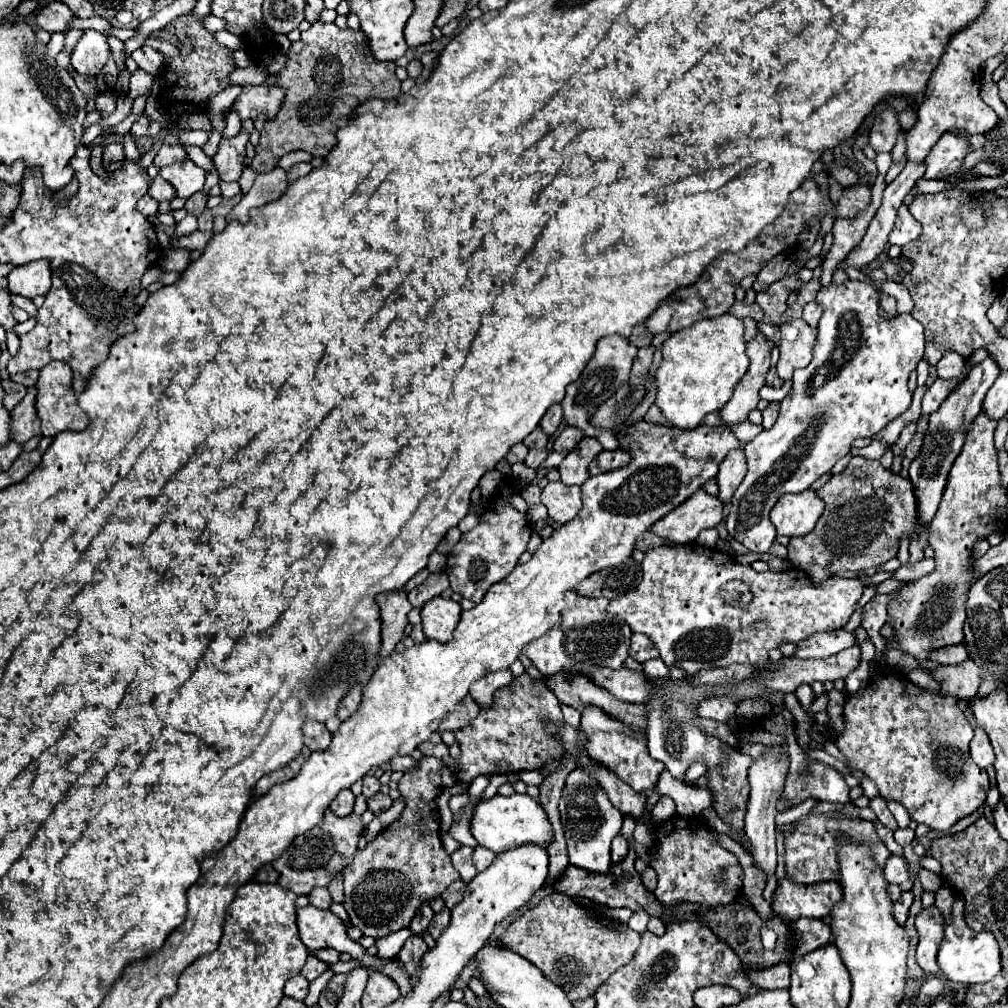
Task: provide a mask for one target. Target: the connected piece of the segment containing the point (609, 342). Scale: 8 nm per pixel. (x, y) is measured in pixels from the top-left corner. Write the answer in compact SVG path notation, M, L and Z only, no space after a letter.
M617 334L615 336L605 336L605 338L601 338L597 342L597 350L595 350L593 358L585 366L585 370L577 378L577 382L567 386L567 394L565 394L563 402L561 402L561 406L563 406L563 420L565 420L567 426L577 426L577 428L583 430L585 436L599 438L599 430L595 430L589 424L589 412L595 410L605 398L613 396L617 392L617 388L627 382L635 354L637 354L637 348L633 344L629 344L627 338L617 336Z

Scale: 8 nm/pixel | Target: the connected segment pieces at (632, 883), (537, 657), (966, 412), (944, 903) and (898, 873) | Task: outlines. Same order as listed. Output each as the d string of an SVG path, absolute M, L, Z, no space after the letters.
M633 846L627 854L627 858L621 862L621 864L613 864L609 874L589 874L587 870L579 870L577 866L567 866L567 870L561 874L561 878L557 878L551 886L555 892L561 892L561 894L567 894L571 898L575 896L583 896L583 898L589 898L597 904L605 904L609 908L631 908L633 912L637 910L647 910L651 916L655 918L661 918L663 916L663 906L657 902L657 898L645 890L645 886L641 884L641 876L637 874L637 870L633 868L633 862L635 862L635 852L633 852Z
M567 592L565 594L565 608L561 612L561 622L557 622L545 636L529 642L523 648L523 654L533 662L533 666L537 666L537 670L543 676L553 676L557 672L569 672L569 674L585 674L589 676L595 668L613 668L619 670L625 662L625 658L629 656L629 638L631 638L631 630L627 624L623 622L615 622L611 618L611 614L607 612L607 598L587 598L587 596L579 596L577 592Z
M985 358L981 364L973 366L965 378L965 382L961 382L947 398L945 402L939 406L937 412L931 414L929 418L929 430L927 436L923 440L923 448L921 454L911 462L909 466L909 476L915 488L915 498L917 498L917 518L919 518L919 532L911 536L911 544L909 544L909 564L915 564L919 560L923 560L923 550L929 546L927 536L929 536L929 524L937 512L937 506L941 502L945 484L947 484L947 476L949 470L957 458L957 454L961 452L963 440L965 440L965 432L967 426L975 420L975 416L981 410L983 398L987 394L987 390L993 386L993 382L999 376L999 366L995 364L993 358Z
M939 888L935 892L935 906L941 910L941 914L945 918L945 926L947 926L947 922L951 922L953 900L955 900L955 896L953 896L953 890L949 890L949 888Z
M891 854L891 858L885 862L885 878L889 884L897 884L901 890L911 890L913 876L909 872L907 860L899 854Z

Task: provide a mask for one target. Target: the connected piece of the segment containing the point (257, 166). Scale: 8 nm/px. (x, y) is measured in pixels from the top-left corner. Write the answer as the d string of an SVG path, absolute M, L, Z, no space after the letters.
M313 22L301 38L287 50L287 64L275 76L275 86L285 90L279 114L265 122L261 140L255 146L251 168L255 174L269 172L283 154L305 150L311 156L327 156L335 146L335 132L347 124L353 110L369 100L393 100L399 96L401 82L395 76L395 62L379 62L371 56L367 36L361 30L337 28L333 22Z

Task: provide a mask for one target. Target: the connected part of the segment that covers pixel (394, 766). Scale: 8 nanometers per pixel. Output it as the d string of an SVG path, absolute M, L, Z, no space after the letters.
M399 756L399 758L393 758L389 764L391 764L391 770L407 772L407 770L411 770L417 762L415 762L411 756Z

